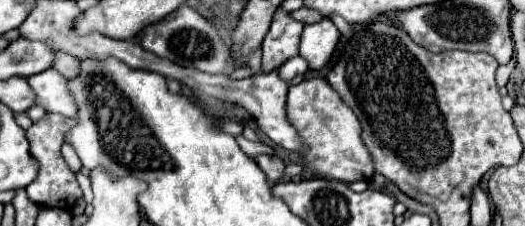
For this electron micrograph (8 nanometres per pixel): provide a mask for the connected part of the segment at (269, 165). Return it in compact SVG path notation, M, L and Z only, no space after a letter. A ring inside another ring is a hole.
M261 153L261 155L255 155L253 159L257 161L257 165L261 167L261 171L267 175L267 179L271 183L277 183L283 177L285 165L283 165L283 161L277 155L265 155L265 153Z

